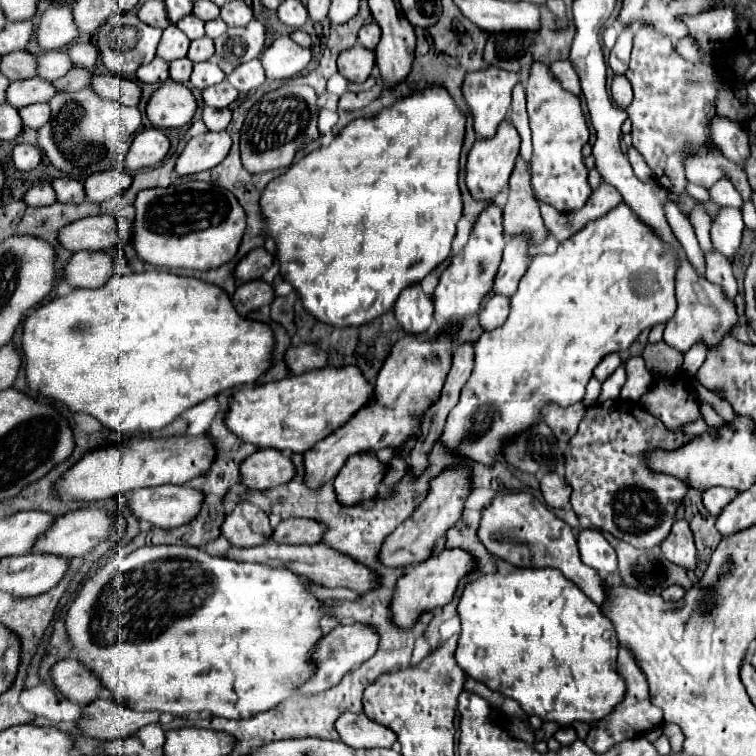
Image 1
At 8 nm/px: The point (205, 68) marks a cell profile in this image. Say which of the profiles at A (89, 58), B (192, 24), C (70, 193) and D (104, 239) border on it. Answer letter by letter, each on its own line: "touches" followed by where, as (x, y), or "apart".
A: apart
B: apart
C: apart
D: apart

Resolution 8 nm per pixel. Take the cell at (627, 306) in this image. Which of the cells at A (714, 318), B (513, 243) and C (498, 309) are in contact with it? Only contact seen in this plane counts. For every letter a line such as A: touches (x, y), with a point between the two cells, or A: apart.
A: touches (675, 285)
B: touches (522, 276)
C: touches (505, 319)

